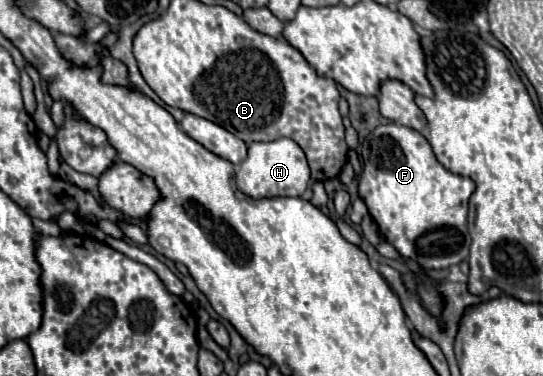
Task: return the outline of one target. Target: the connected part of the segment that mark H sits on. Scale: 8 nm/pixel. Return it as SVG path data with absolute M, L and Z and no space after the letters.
M278 138L272 142L254 142L248 148L246 160L238 166L236 184L238 190L252 198L266 196L302 196L311 181L310 168L302 148L290 138Z

